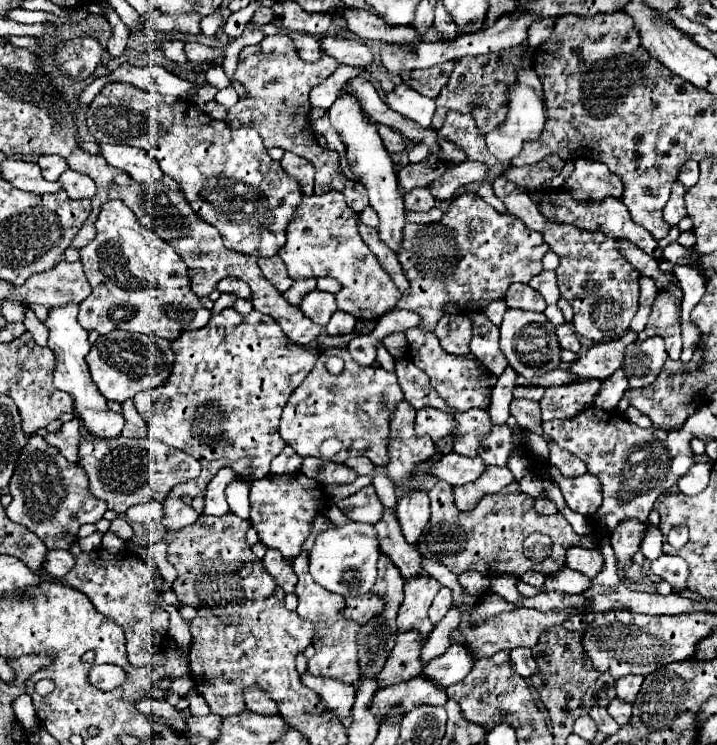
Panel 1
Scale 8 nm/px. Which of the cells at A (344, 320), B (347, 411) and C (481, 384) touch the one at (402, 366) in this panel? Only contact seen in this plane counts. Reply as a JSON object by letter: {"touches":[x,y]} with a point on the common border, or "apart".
{"A":"apart","B":{"touches":[399,385]},"C":{"touches":[429,382]}}

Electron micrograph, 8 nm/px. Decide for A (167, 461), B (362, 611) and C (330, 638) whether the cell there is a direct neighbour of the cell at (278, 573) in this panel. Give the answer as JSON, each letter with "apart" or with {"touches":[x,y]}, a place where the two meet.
{"A":"apart","B":"apart","C":{"touches":[295,576]}}

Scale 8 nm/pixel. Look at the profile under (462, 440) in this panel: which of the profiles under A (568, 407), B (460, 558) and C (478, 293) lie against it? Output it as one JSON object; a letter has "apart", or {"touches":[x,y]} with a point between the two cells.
{"A":"apart","B":"apart","C":"apart"}

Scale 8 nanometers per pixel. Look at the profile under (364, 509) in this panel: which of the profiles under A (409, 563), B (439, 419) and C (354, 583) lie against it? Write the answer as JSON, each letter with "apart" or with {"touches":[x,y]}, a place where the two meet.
{"A":{"touches":[382,516]},"B":"apart","C":{"touches":[362,521]}}

